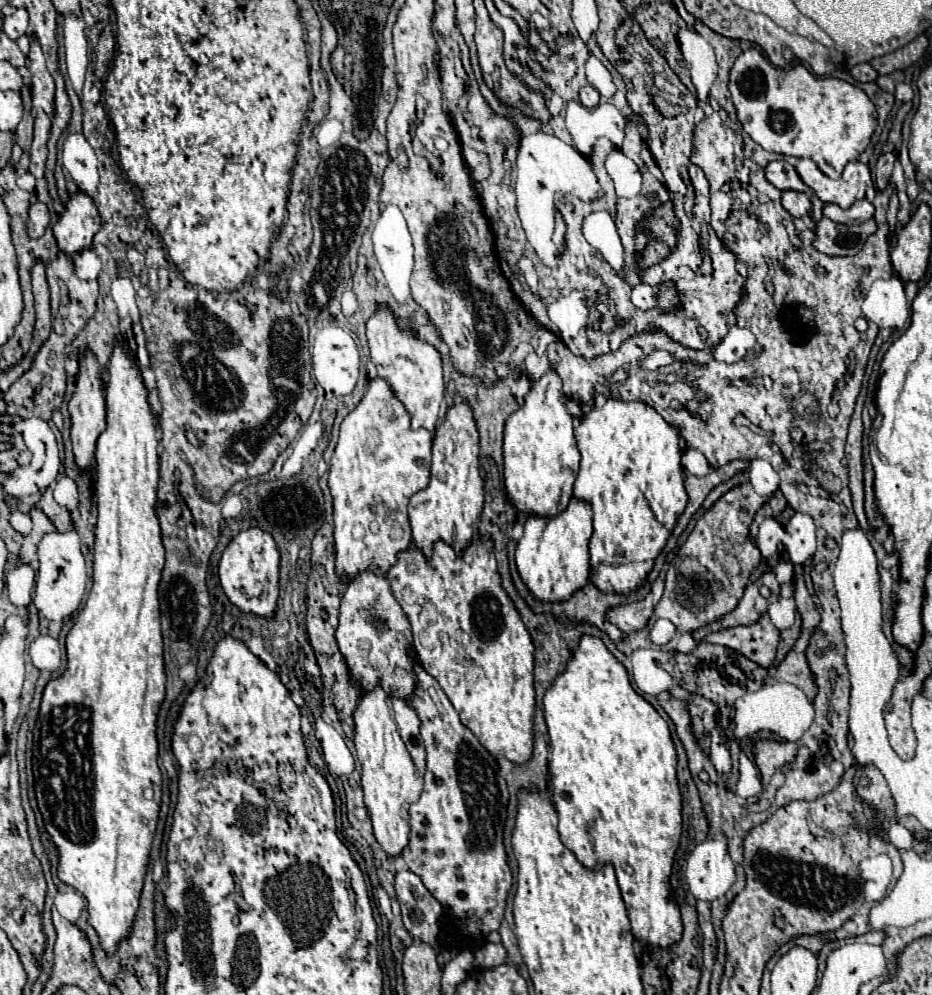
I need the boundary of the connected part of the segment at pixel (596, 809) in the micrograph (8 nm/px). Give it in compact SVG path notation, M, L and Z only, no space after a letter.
M582 636L578 650L572 654L566 672L560 674L554 682L554 686L544 694L544 718L548 724L548 734L550 734L550 792L552 792L552 804L558 812L558 834L560 840L568 850L574 852L578 862L586 866L588 870L602 870L602 866L612 864L616 870L616 878L622 890L624 904L628 908L628 918L632 924L632 936L644 944L644 946L672 946L682 938L682 918L680 918L680 908L674 902L672 888L670 888L670 874L672 874L672 864L674 864L674 854L680 844L680 834L682 834L682 798L680 798L680 788L676 780L676 750L670 738L670 730L664 722L664 718L640 696L636 690L632 690L626 668L608 652L608 648L602 644L600 638L592 636Z

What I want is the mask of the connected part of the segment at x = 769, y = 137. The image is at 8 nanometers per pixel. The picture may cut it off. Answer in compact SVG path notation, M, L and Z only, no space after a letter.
M750 48L736 58L730 70L728 88L738 110L738 120L754 142L758 142L768 152L794 158L810 158L830 178L840 178L846 162L856 160L866 150L876 128L876 108L858 86L852 86L838 78L814 76L804 66L778 68L770 64L756 48Z

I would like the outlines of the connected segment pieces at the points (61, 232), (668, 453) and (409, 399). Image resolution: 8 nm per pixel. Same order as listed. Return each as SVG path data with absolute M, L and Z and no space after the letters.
M82 192L74 194L52 230L60 252L70 258L76 252L92 248L92 238L100 230L100 216L92 198Z
M610 398L602 408L592 408L586 418L576 424L574 436L582 454L578 478L574 482L574 496L590 504L594 514L594 534L590 538L590 582L594 582L598 590L626 596L646 582L654 568L654 560L666 546L686 508L688 496L684 490L684 470L680 466L680 434L650 406Z
M378 308L378 312L366 322L366 338L378 378L386 378L390 390L394 390L394 396L406 406L406 412L410 414L410 428L434 430L440 404L444 400L440 354L430 344L414 338L408 332L402 332L396 326L396 318L390 308Z

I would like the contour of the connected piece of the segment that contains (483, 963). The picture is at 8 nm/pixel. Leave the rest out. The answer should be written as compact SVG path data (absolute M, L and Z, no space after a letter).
M482 944L474 954L474 968L488 970L506 962L506 950L502 944Z

